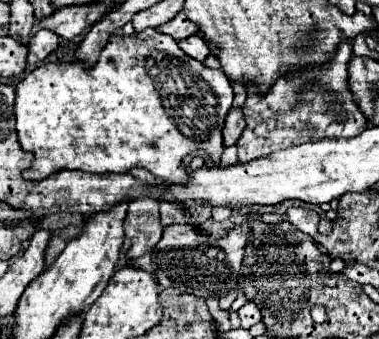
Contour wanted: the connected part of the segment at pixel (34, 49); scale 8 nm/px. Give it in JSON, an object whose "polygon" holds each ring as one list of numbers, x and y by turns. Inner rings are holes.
{"polygon":[[48,29,38,31,38,33,30,39,30,43,28,43,28,63,34,65,34,63,38,63,38,61,44,61,52,51,56,51,58,39,60,39,60,37,58,37,56,33,48,31]]}

